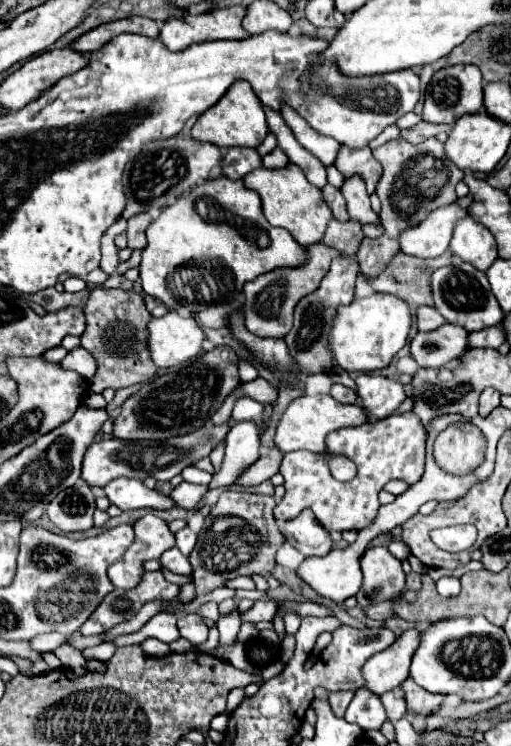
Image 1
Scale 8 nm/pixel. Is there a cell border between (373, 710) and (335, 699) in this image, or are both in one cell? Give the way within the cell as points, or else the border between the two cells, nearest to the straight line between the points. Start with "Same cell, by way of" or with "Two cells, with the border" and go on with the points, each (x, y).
Two cells, with the border (345, 717), (347, 707), (349, 706), (349, 703), (353, 700), (354, 692)

